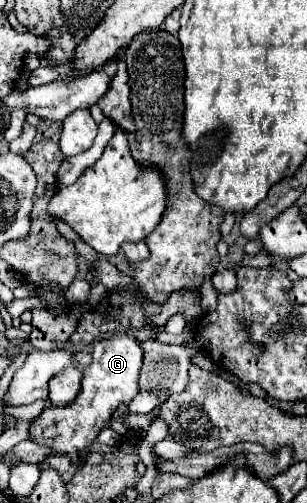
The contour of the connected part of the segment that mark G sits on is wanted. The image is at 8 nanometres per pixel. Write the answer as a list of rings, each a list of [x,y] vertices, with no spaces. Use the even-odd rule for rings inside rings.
[[[112,333],[96,341],[92,363],[82,371],[82,389],[76,399],[68,405],[50,405],[50,411],[42,411],[30,425],[30,439],[48,447],[52,453],[66,453],[72,463],[78,463],[80,453],[92,445],[102,427],[110,421],[114,409],[136,397],[140,359],[142,347],[132,335]]]

